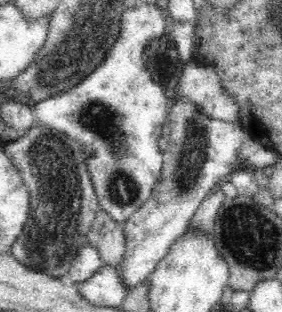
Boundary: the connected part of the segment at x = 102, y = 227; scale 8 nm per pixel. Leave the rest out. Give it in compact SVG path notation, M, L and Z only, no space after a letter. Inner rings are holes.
M100 208L86 237L87 244L99 249L102 263L114 266L122 259L126 247L124 236L124 223L113 220Z

